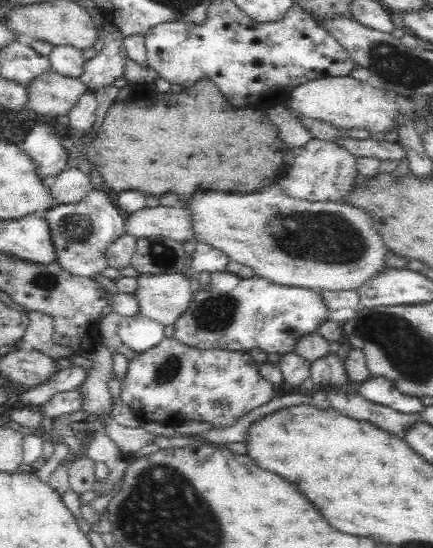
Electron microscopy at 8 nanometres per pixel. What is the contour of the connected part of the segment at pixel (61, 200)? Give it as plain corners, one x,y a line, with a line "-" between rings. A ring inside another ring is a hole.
67,167
49,183
49,193
56,205
76,204
92,191
90,178
76,167

